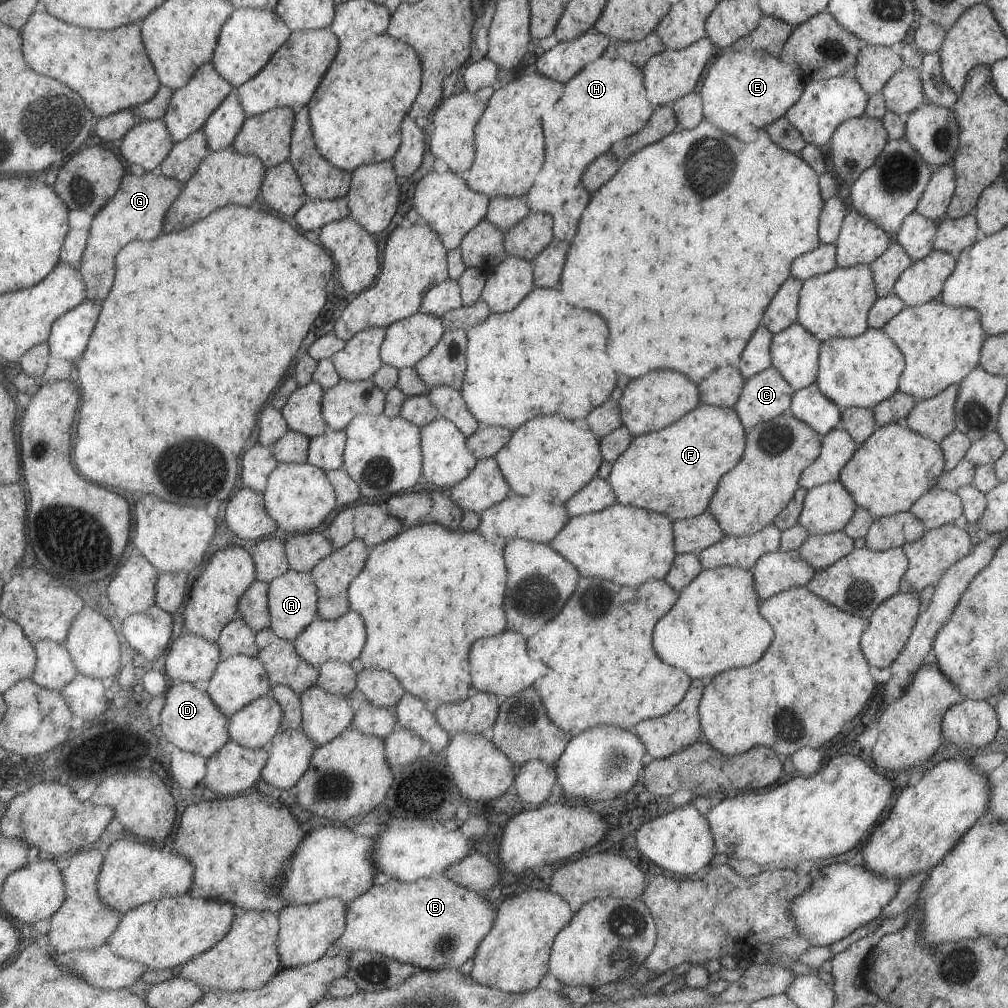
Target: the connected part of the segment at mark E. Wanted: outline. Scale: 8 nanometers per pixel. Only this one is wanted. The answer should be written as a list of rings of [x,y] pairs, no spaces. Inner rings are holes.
[[[730,47],[725,48],[723,54],[709,66],[699,88],[703,119],[717,126],[722,132],[737,138],[739,142],[747,144],[751,142],[755,132],[784,117],[785,112],[799,100],[805,81],[803,70],[793,62],[781,62],[779,57],[774,58],[760,49],[735,51]]]

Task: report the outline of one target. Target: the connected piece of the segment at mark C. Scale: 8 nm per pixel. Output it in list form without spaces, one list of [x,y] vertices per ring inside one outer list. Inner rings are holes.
[[[772,367],[745,379],[739,400],[733,406],[744,431],[788,412],[793,392]]]

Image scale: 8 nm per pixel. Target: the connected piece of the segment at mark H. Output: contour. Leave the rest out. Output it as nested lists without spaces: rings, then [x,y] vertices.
[[[601,55],[589,62],[567,82],[559,82],[559,98],[548,114],[543,114],[544,162],[537,178],[527,192],[527,207],[530,212],[549,214],[552,219],[552,236],[571,243],[578,232],[579,218],[589,203],[591,194],[581,183],[581,172],[587,164],[610,150],[615,142],[635,134],[647,124],[654,107],[647,100],[642,70],[620,59]]]

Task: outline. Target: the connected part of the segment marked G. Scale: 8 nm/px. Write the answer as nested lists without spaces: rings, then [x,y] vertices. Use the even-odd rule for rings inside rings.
[[[162,172],[145,173],[142,177],[127,174],[118,194],[99,214],[94,216],[85,255],[80,266],[86,282],[88,299],[104,303],[114,289],[119,252],[134,241],[151,242],[163,235],[169,210],[183,193],[184,184]]]

